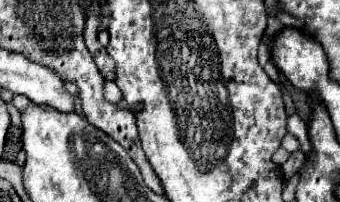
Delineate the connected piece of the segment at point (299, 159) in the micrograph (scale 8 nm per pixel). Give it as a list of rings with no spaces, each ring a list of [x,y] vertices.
[[[296,151],[296,153],[292,153],[290,155],[290,159],[282,165],[282,173],[284,173],[284,177],[286,179],[290,179],[292,175],[296,175],[296,173],[300,173],[302,171],[302,167],[306,165],[306,155],[302,153],[302,151]]]

